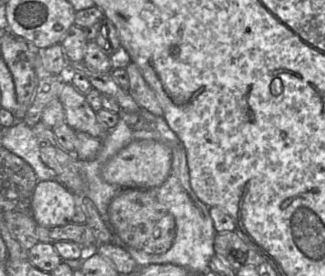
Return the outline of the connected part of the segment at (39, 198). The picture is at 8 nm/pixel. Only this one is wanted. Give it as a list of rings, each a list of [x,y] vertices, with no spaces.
[[[57,181],[38,182],[31,199],[31,209],[38,225],[57,227],[69,224],[79,199]]]

